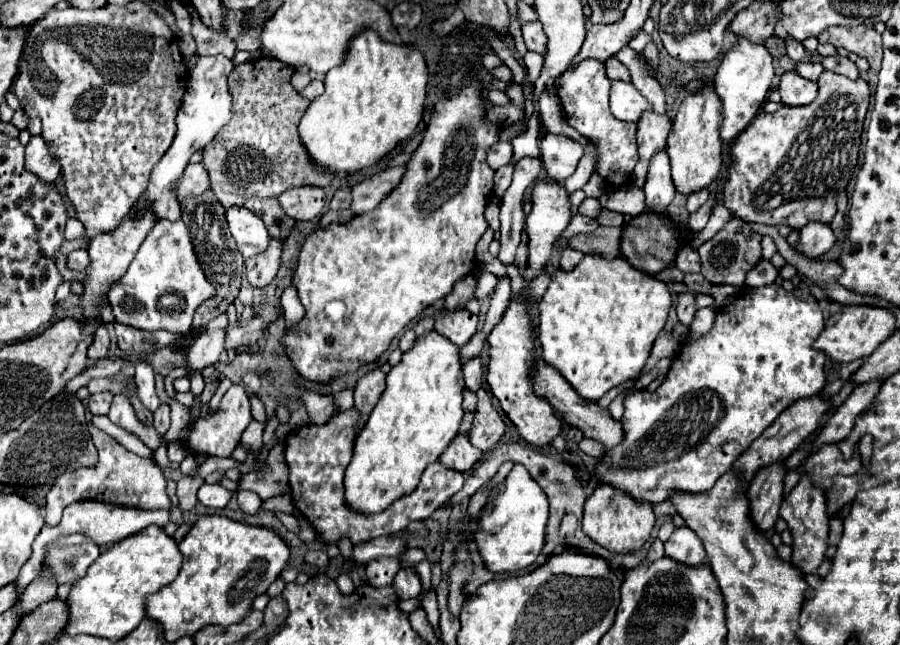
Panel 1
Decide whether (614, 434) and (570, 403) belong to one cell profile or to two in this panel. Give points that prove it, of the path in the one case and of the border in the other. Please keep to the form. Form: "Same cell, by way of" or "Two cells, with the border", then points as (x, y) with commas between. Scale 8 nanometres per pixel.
Same cell, by way of (573, 409)

